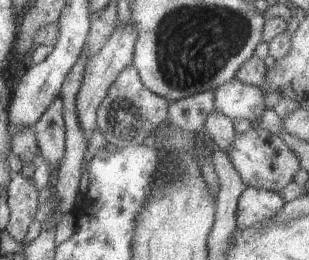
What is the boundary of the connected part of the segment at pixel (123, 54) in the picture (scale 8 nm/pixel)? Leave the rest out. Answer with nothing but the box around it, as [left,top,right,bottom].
[76,22,138,145]

